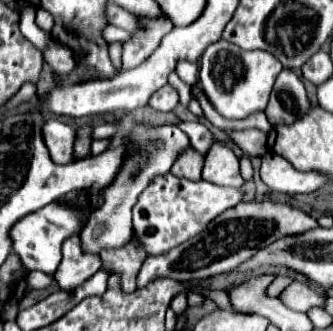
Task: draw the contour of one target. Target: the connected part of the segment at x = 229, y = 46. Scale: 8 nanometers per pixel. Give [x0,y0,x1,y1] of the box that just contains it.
[201,41,283,119]

